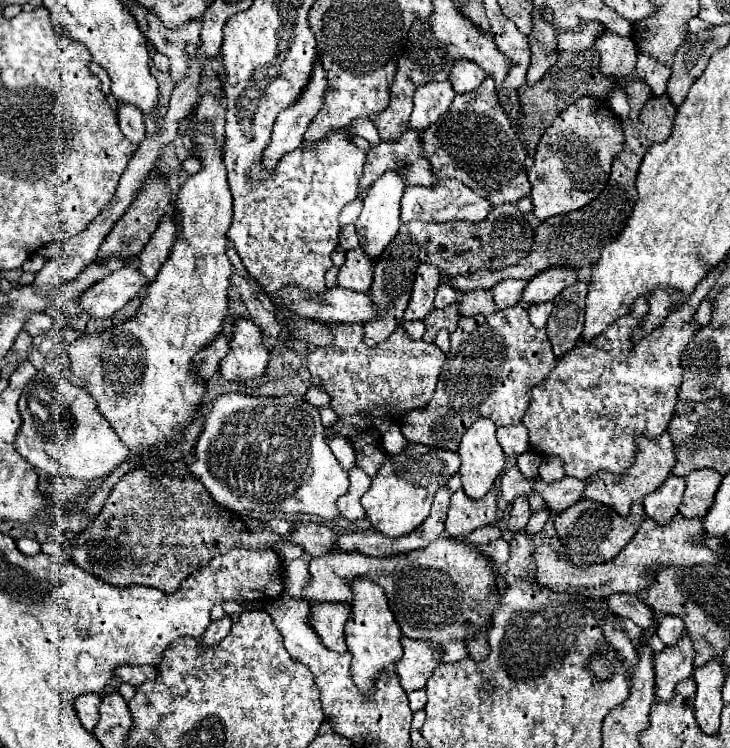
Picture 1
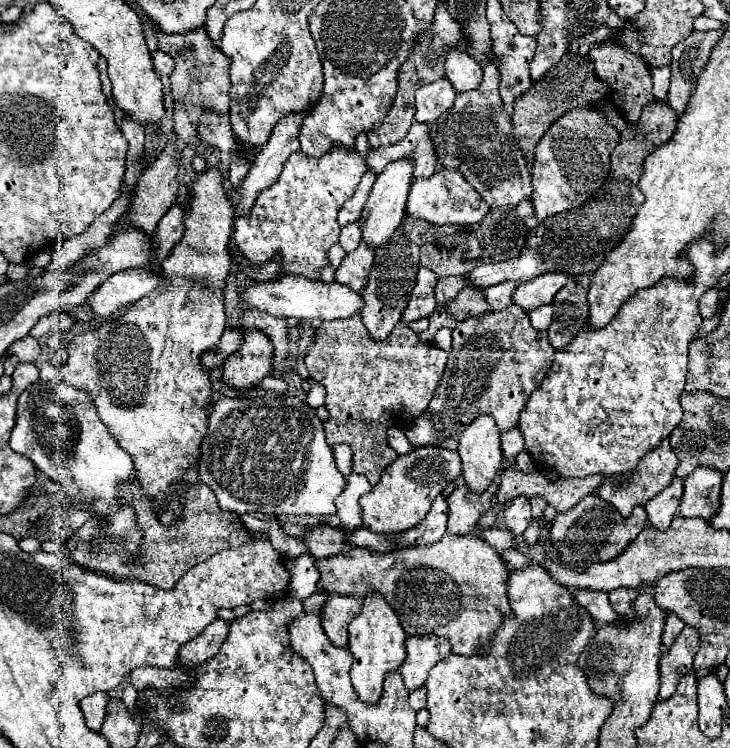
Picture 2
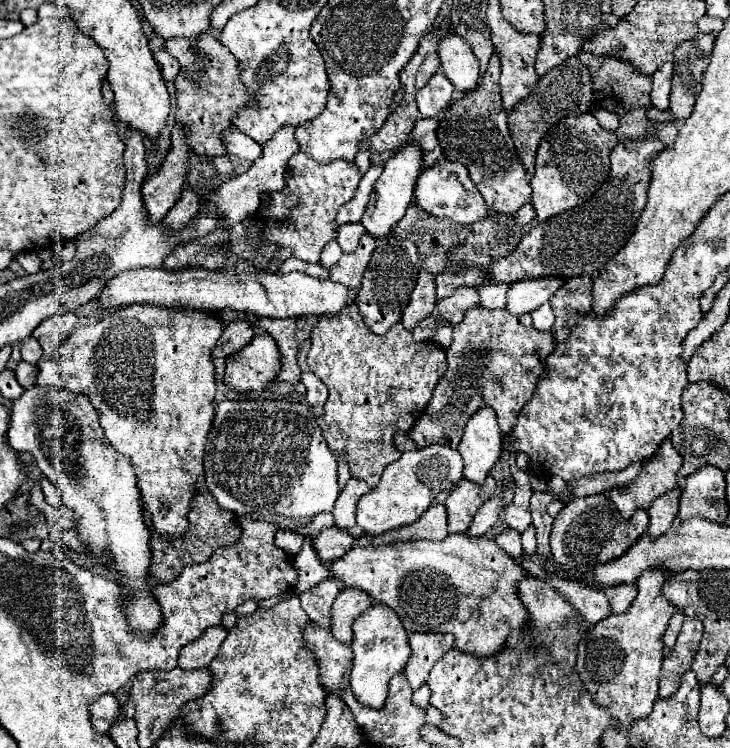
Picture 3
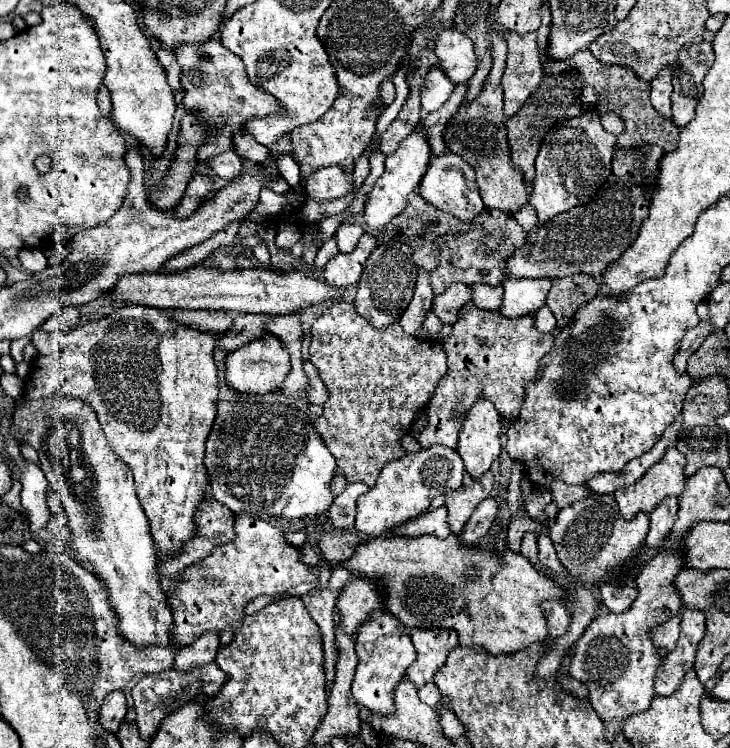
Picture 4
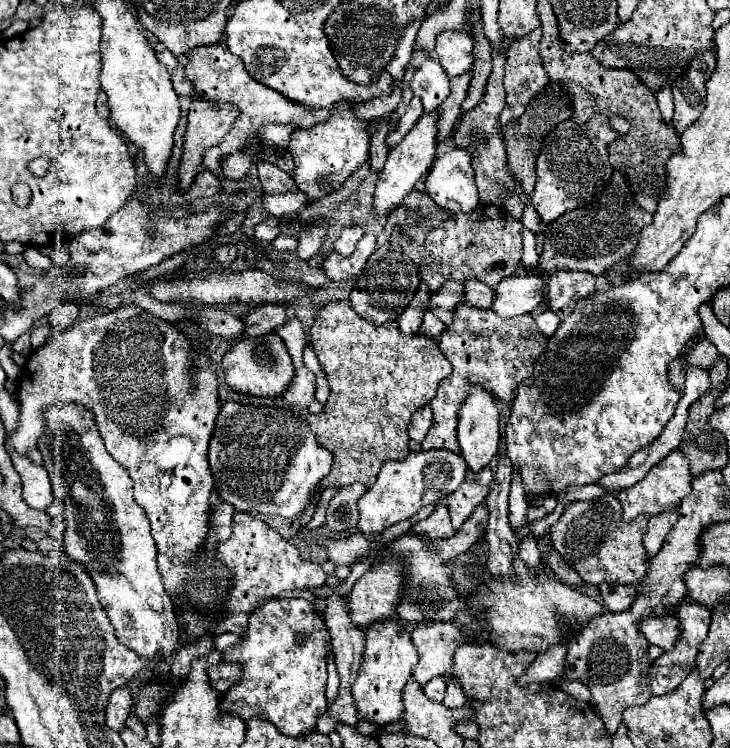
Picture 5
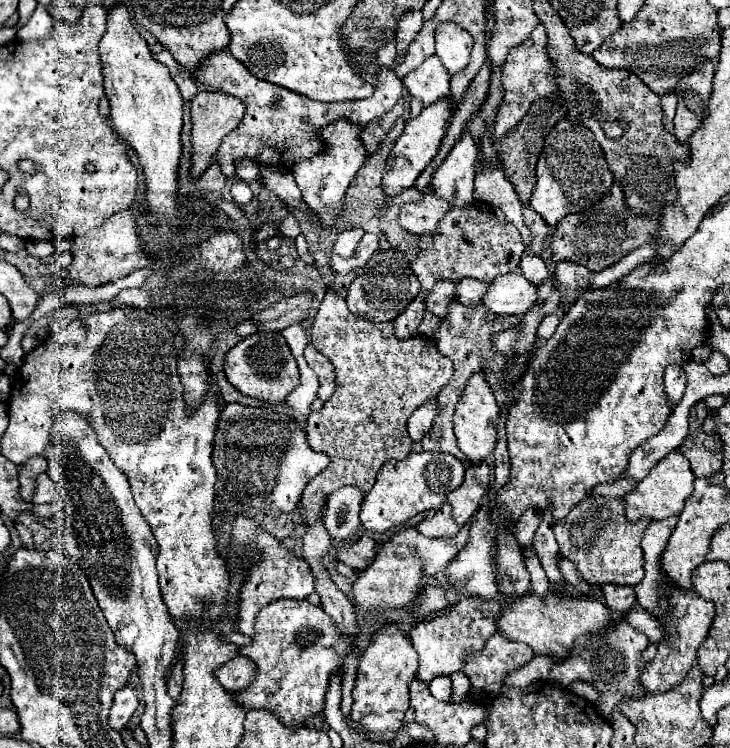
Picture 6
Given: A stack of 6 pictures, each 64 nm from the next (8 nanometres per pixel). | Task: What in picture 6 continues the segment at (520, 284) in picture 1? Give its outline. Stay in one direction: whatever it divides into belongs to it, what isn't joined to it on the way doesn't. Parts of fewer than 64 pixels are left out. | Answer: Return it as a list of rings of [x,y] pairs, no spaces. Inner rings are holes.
[[[460,280],[456,286],[456,300],[464,306],[480,306],[488,284],[480,280]]]

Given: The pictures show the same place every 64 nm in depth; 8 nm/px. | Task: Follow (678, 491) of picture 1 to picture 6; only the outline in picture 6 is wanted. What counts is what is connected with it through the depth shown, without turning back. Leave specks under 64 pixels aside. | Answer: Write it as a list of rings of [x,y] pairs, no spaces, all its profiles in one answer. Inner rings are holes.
[[[670,516],[670,518],[664,518],[664,520],[652,520],[650,526],[646,528],[644,532],[644,538],[642,538],[642,550],[644,550],[644,570],[646,570],[646,576],[644,580],[634,586],[636,590],[636,598],[638,598],[638,604],[648,610],[652,616],[656,616],[662,624],[664,624],[664,632],[666,632],[666,640],[662,644],[658,644],[658,654],[654,660],[650,660],[640,676],[640,682],[642,686],[654,694],[654,692],[668,692],[672,688],[676,688],[686,672],[694,666],[696,662],[696,650],[698,646],[702,644],[702,640],[708,636],[708,630],[712,626],[712,620],[714,620],[714,604],[700,598],[696,592],[688,590],[678,590],[672,582],[668,584],[664,580],[664,574],[660,572],[660,564],[658,564],[658,556],[662,554],[674,526],[676,526],[676,516]]]

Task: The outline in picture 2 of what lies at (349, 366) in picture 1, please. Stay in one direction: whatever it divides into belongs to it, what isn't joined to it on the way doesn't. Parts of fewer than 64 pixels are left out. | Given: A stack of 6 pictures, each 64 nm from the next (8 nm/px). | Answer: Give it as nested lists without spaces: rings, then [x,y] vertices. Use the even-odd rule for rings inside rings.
[[[352,316],[346,320],[320,322],[316,330],[314,348],[306,356],[306,366],[308,366],[310,378],[318,380],[326,388],[326,408],[330,412],[330,418],[324,422],[326,442],[330,446],[348,444],[354,450],[352,470],[358,474],[364,474],[372,486],[378,484],[382,470],[396,460],[396,452],[388,446],[388,440],[386,440],[388,426],[404,428],[406,422],[410,422],[410,418],[416,416],[416,414],[410,414],[410,408],[418,406],[418,414],[422,414],[428,408],[432,394],[442,378],[446,358],[448,354],[444,350],[440,350],[434,344],[422,344],[418,336],[402,322],[382,342],[374,342],[368,336],[368,330],[362,324],[360,316]]]

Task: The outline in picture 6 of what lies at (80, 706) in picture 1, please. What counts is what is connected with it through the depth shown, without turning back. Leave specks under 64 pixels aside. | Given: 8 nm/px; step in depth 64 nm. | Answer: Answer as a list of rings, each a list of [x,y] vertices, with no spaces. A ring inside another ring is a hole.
[[[124,686],[120,692],[116,692],[116,696],[114,696],[114,700],[112,700],[110,718],[108,718],[110,722],[108,722],[108,724],[110,724],[114,730],[122,732],[122,730],[128,726],[128,722],[130,722],[132,714],[136,712],[136,708],[138,708],[136,690],[130,688],[130,686]]]

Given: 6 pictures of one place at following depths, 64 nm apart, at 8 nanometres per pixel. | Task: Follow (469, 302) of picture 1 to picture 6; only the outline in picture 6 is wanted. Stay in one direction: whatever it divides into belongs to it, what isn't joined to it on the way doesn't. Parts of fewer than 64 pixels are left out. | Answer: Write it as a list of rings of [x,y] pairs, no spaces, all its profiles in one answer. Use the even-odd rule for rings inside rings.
[[[440,280],[436,286],[426,294],[426,308],[438,316],[444,318],[448,314],[448,304],[456,298],[456,284],[452,280]]]

